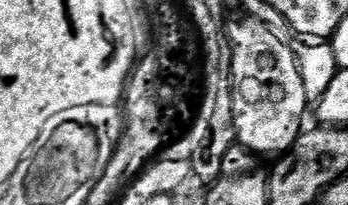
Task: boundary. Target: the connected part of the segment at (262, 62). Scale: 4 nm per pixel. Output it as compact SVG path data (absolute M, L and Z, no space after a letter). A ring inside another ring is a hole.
M238 16L238 20L230 19L227 24L233 51L233 121L237 144L261 158L280 158L301 136L305 107L310 107L311 101L307 98L307 90L303 90L297 59L288 43L271 34L271 30L255 17Z

